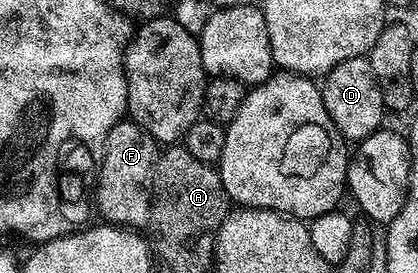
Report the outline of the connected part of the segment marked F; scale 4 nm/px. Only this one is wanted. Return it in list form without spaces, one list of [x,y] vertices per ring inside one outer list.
[[[125,118],[116,124],[104,142],[104,157],[96,176],[94,204],[107,223],[129,230],[144,230],[152,213],[152,183],[156,173],[158,145],[146,130]]]

